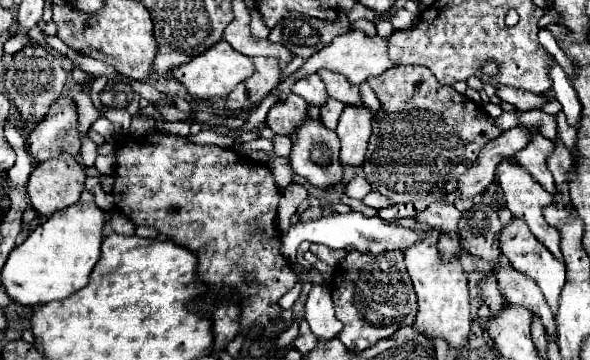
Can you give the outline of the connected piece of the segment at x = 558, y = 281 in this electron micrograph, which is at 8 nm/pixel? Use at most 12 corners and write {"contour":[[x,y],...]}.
{"contour":[[516,219],[500,249],[512,267],[536,281],[552,313],[566,267]]}

